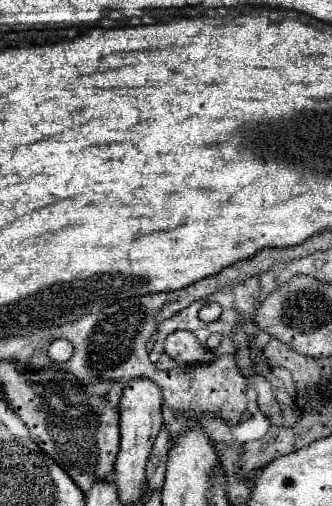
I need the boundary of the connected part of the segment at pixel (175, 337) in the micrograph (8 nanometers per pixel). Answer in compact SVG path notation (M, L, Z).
M175 330L167 336L165 344L165 354L171 356L173 360L181 362L181 364L195 364L195 362L209 362L215 358L213 352L205 352L205 348L199 344L199 340L195 336L191 336L191 332L185 330Z

